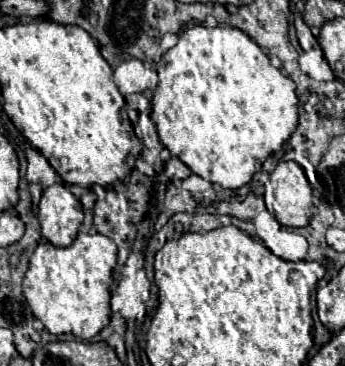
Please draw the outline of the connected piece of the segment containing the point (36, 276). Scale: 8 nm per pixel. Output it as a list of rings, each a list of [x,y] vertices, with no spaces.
[[[78,234],[74,244],[68,248],[56,248],[42,240],[30,258],[28,272],[22,280],[24,298],[32,314],[44,324],[44,328],[54,334],[72,334],[80,340],[92,340],[110,322],[110,284],[112,268],[116,266],[116,244],[102,234]]]

